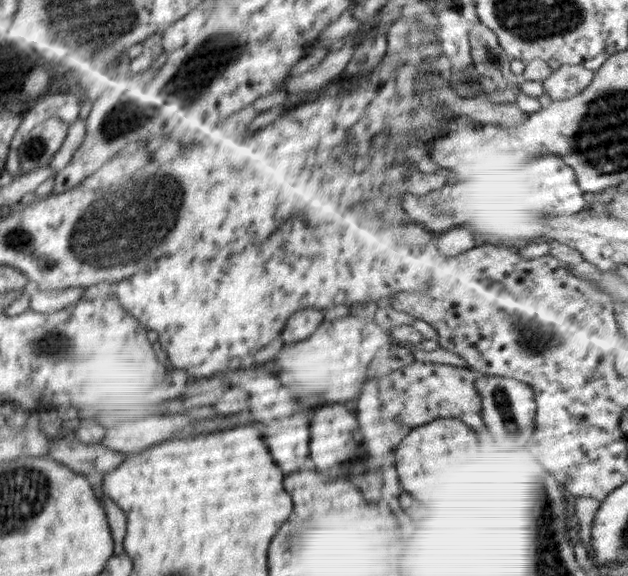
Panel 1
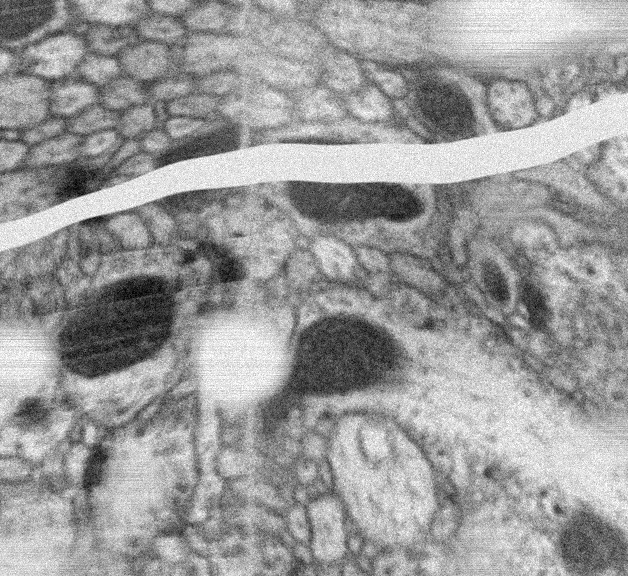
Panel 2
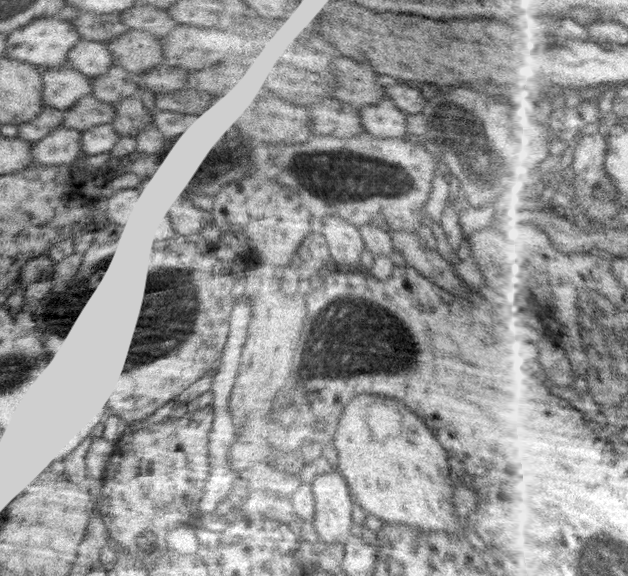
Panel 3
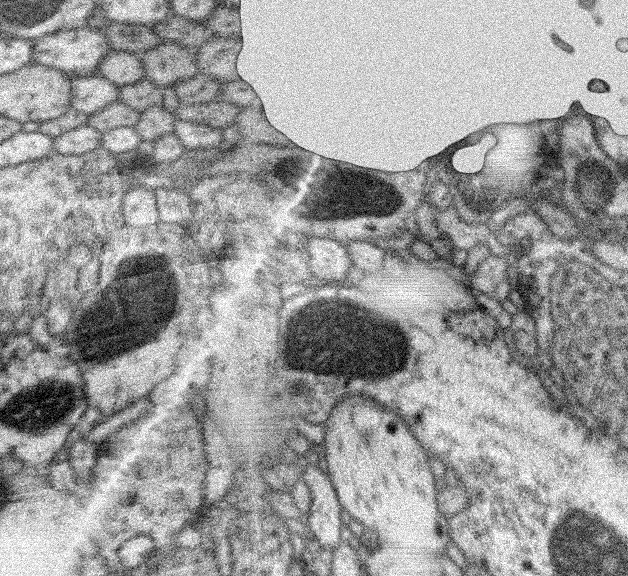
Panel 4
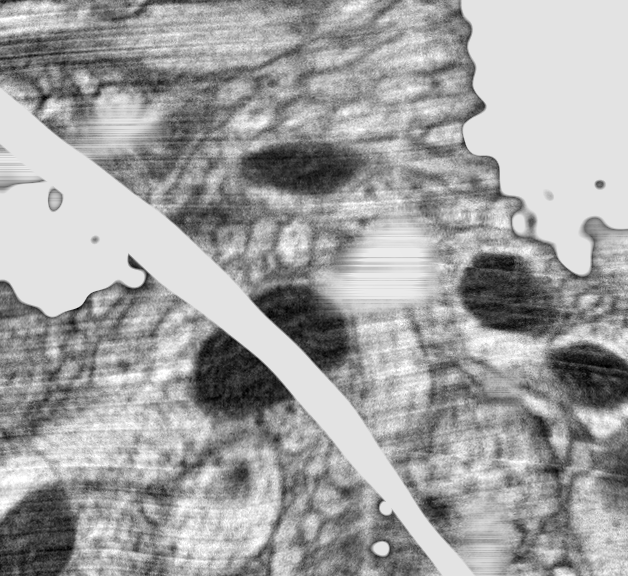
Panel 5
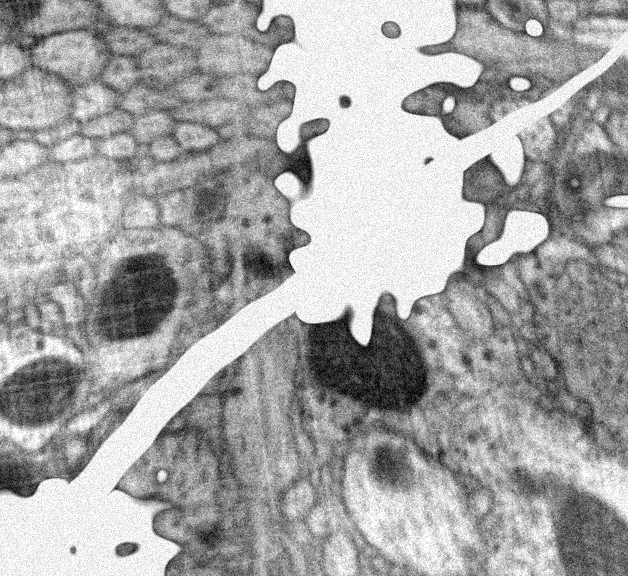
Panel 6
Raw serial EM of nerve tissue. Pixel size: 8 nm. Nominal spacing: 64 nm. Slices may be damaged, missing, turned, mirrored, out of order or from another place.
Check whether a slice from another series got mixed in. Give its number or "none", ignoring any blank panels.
1

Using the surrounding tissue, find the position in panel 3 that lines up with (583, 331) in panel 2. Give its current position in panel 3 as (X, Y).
(602, 347)

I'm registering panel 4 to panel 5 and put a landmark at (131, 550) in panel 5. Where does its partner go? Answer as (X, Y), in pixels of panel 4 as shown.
(486, 549)

